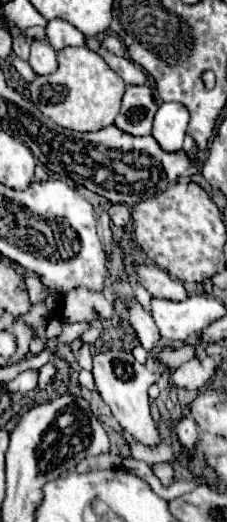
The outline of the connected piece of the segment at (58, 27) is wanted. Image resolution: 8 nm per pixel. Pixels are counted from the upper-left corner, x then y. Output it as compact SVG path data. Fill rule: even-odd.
M62 19L48 21L46 33L48 33L48 43L56 51L62 51L66 47L86 47L86 35Z

